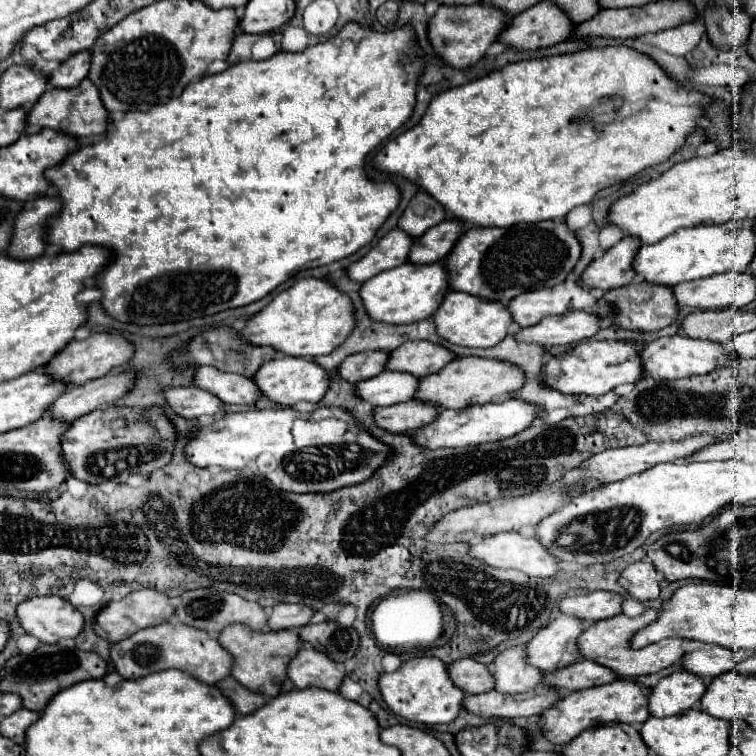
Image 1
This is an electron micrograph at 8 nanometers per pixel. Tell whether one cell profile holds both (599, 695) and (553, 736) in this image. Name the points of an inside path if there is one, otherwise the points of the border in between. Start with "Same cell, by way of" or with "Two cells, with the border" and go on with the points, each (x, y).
Same cell, by way of (572, 719)

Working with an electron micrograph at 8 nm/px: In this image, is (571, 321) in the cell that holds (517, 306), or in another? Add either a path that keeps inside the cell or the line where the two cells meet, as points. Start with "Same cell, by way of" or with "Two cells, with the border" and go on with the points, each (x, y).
Two cells, with the border (516, 328), (535, 326), (542, 318), (553, 315), (557, 316), (571, 311), (593, 313)

